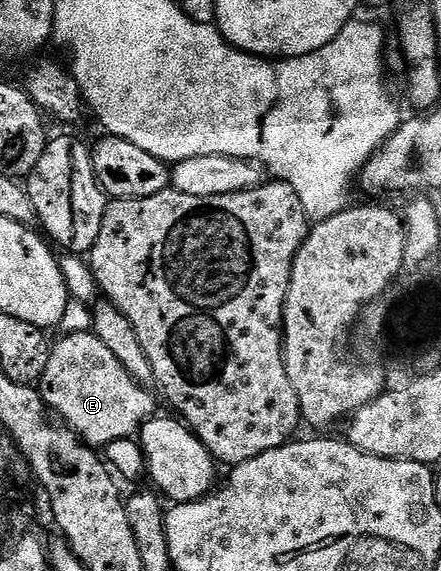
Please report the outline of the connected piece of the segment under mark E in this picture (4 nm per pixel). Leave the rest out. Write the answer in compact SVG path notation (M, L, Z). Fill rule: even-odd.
M92 333L66 335L59 343L55 342L51 346L48 369L44 369L42 374L40 390L51 412L65 426L74 430L83 443L89 443L95 449L105 449L110 443L121 439L134 439L155 414L154 399L146 392L149 390L128 374L124 365L120 365L120 361L116 361L115 355L109 351L108 345L104 345L104 341Z

